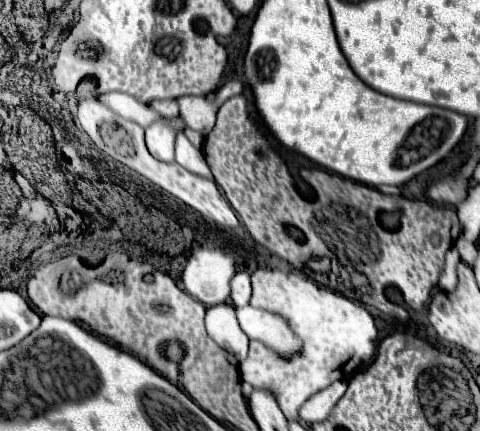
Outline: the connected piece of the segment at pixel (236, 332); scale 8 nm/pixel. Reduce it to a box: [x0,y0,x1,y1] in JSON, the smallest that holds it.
[206,304,248,362]

